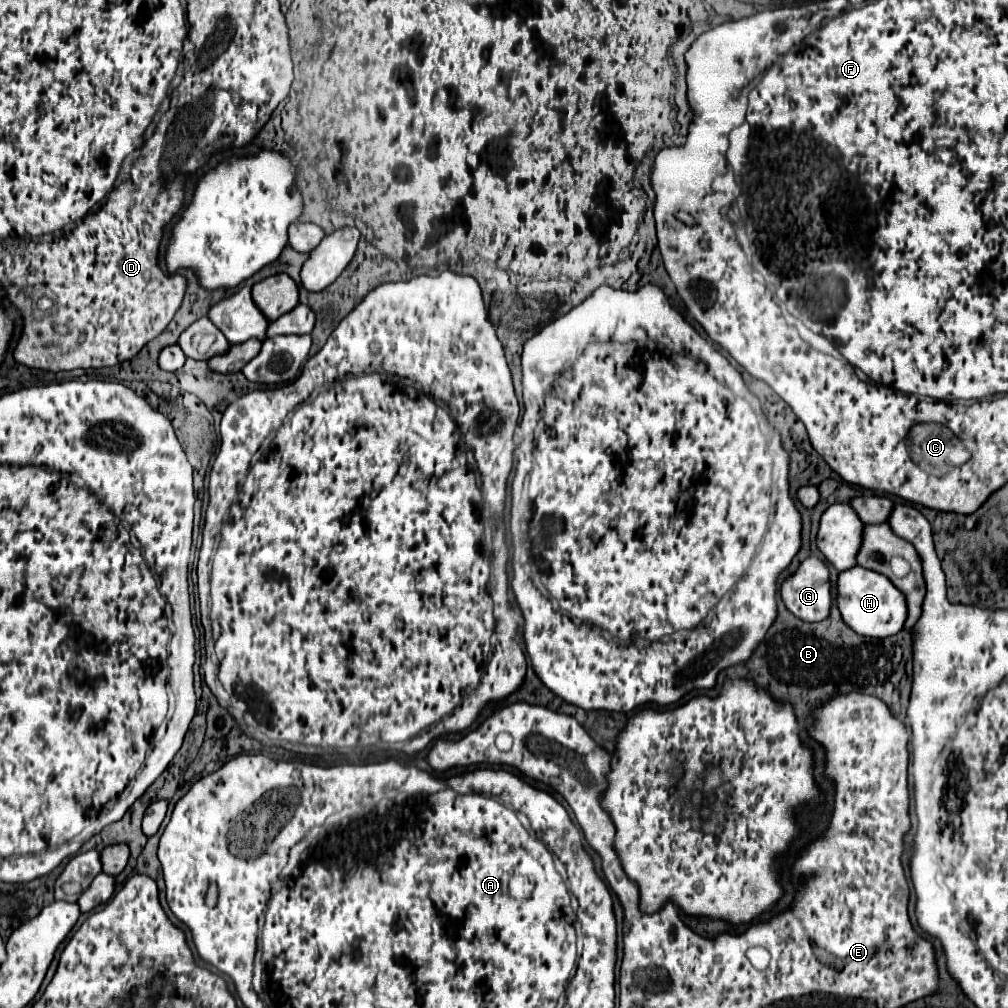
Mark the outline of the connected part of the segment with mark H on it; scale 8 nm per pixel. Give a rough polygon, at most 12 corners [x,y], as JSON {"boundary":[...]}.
{"boundary":[[864,567],[838,573],[838,611],[858,635],[890,637],[904,595]]}

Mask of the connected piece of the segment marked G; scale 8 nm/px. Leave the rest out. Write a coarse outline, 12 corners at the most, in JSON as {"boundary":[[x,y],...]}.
{"boundary":[[814,555],[780,587],[802,621],[830,613],[828,567]]}

